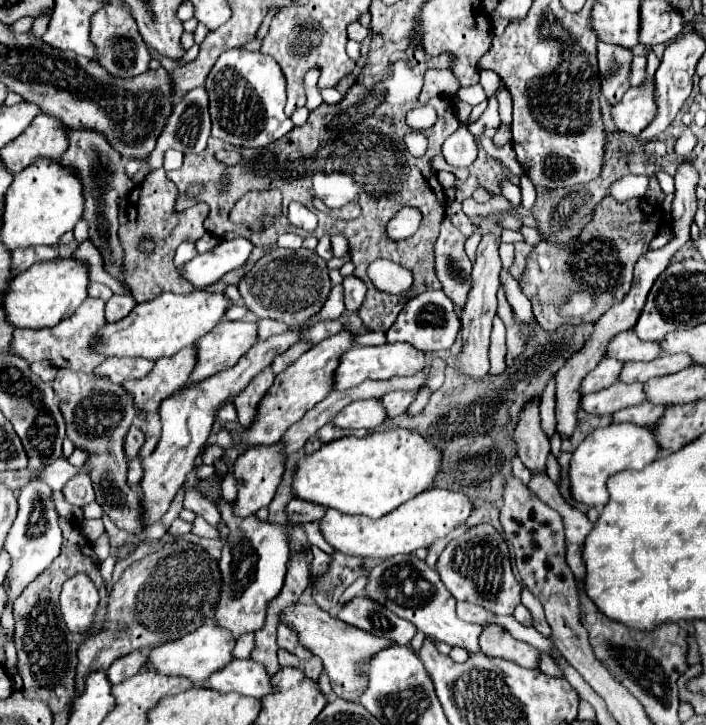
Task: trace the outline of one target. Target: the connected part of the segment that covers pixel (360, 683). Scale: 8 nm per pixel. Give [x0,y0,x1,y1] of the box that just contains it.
[279,603,391,701]

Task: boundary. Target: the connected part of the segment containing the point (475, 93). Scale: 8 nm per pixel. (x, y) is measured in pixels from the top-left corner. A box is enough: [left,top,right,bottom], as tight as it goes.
[457,85,485,106]

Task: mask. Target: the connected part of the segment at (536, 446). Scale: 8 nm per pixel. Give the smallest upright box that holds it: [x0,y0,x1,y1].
[513,397,549,471]

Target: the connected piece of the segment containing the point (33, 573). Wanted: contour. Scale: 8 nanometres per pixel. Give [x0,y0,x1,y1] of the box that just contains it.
[5,481,61,605]

